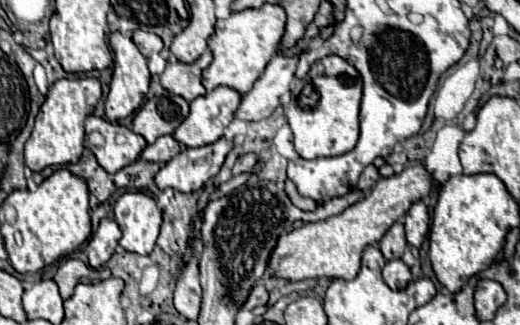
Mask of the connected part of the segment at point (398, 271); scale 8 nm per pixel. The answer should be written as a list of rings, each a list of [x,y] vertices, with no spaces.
[[[389,260],[383,268],[383,280],[391,290],[403,290],[413,280],[413,276],[403,260]]]

